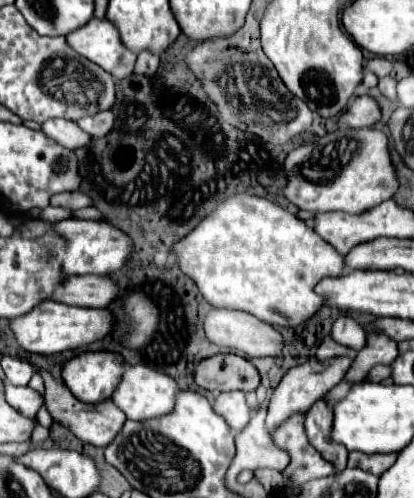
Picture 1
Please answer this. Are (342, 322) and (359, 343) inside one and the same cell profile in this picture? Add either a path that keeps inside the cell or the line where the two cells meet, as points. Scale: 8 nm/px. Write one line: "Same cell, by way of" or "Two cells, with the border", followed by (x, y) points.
Same cell, by way of (338, 333), (345, 337)

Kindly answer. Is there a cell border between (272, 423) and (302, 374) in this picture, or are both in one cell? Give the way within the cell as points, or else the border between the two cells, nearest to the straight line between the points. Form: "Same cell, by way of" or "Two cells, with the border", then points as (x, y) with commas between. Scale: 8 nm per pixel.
Same cell, by way of (283, 397)

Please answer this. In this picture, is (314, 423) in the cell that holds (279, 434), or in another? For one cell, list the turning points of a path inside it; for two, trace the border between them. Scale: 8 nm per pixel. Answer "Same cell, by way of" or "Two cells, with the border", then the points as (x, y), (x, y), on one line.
Two cells, with the border (303, 415), (304, 428), (309, 443), (327, 461), (335, 464), (336, 468), (341, 471)

